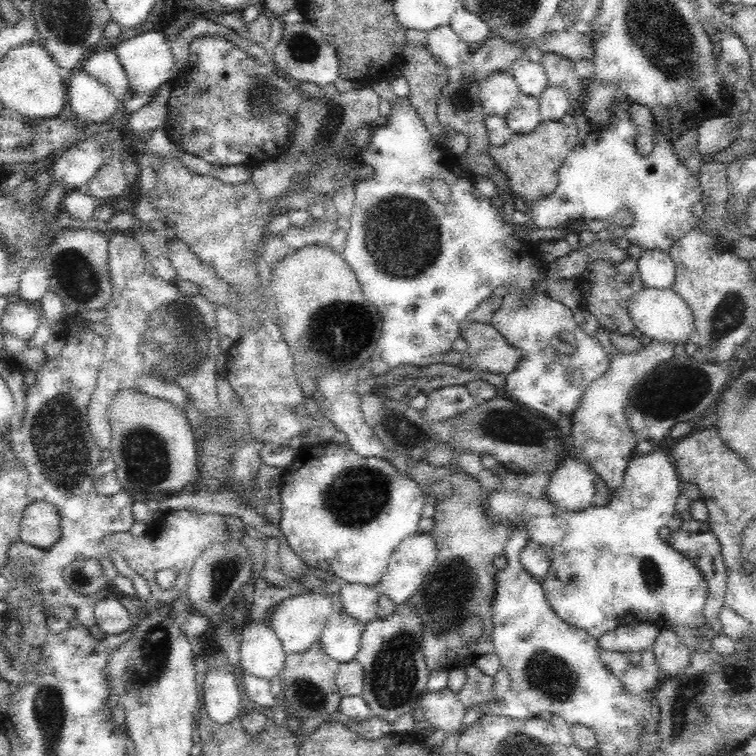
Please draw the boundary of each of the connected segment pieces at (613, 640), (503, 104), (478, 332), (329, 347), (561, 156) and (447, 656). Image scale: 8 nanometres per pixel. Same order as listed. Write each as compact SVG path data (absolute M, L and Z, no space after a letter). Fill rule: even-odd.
M628 619L623 625L605 633L599 639L599 647L610 653L640 654L646 648L653 647L660 632L662 630L654 624Z
M494 71L479 84L479 100L484 115L506 118L520 92L511 72Z
M474 321L461 336L468 344L467 355L474 360L471 367L476 369L507 375L523 359L523 350L506 342L490 323Z
M308 245L289 252L271 268L270 293L274 295L277 323L288 343L295 362L294 372L304 396L317 392L317 378L326 371L346 373L368 363L382 332L382 318L375 306L366 304L362 287L344 257L328 245Z
M566 113L557 121L541 121L536 130L530 134L516 134L503 146L492 148L495 167L504 171L508 177L510 193L522 198L527 206L548 198L559 183L559 169L566 156L580 143L577 139L578 128L572 115Z
M426 459L412 460L407 475L420 486L424 502L435 506L434 524L429 532L436 541L436 562L422 583L422 590L410 598L422 618L421 650L431 672L450 670L457 666L459 657L480 657L494 653L492 600L496 592L496 570L503 559L508 540L508 525L488 520L482 505L482 490L478 479L455 464L435 467ZM438 480L449 482L452 494L438 500L430 493L430 486ZM474 614L482 621L482 632L474 642L464 642L463 623Z

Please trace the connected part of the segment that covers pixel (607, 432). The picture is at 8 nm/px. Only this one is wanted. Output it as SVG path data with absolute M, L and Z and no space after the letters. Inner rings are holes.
M599 329L594 335L604 350L607 350L610 364L608 370L588 386L571 415L572 451L576 457L587 462L593 472L604 480L610 492L614 493L621 487L629 462L640 442L639 435L630 429L627 420L628 394L646 372L673 357L676 342L652 340L636 352L620 352L611 344L606 330Z

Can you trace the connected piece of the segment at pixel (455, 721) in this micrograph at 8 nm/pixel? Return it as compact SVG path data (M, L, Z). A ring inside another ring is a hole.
M444 688L439 692L427 692L422 696L419 707L424 718L446 734L462 729L466 707L460 702L458 694Z

